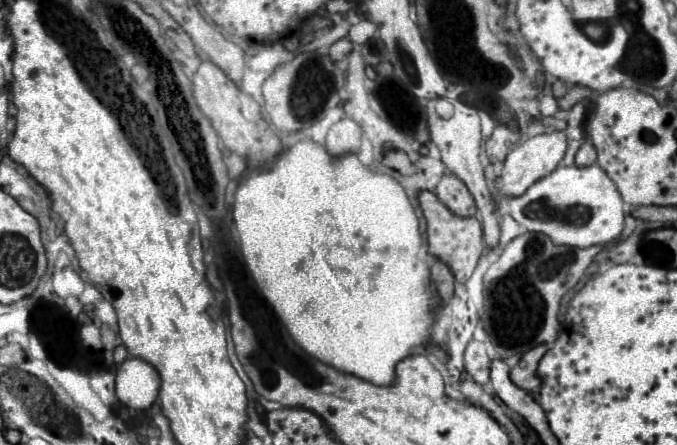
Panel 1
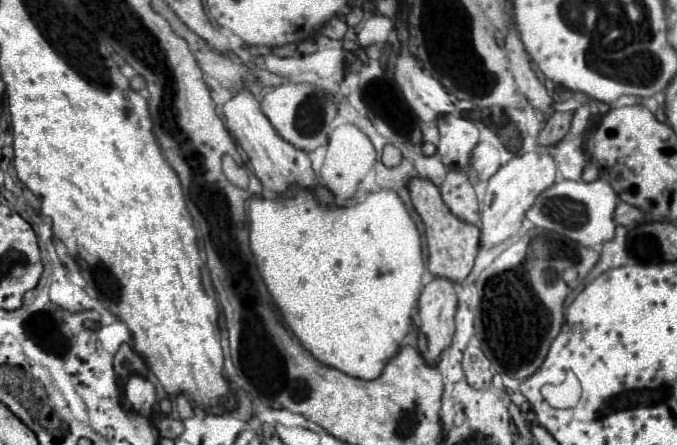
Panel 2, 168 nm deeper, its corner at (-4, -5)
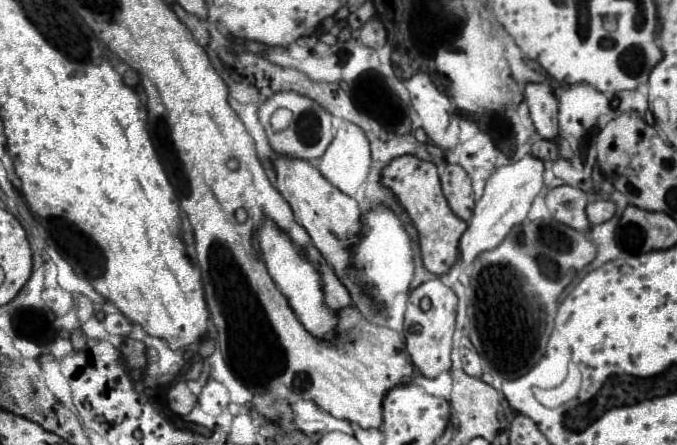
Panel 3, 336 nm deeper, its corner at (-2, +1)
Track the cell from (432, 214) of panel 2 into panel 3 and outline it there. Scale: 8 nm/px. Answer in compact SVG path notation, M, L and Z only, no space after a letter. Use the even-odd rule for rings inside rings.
M410 155L398 157L384 169L382 185L390 187L396 193L396 197L408 211L410 219L414 221L420 235L420 251L422 251L424 267L434 275L448 273L460 259L460 237L464 235L468 223L456 217L448 207L446 197L440 189L436 165Z

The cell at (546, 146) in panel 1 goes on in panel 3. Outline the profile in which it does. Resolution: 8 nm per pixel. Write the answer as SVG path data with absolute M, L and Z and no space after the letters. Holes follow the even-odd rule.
M526 155L520 161L498 167L486 181L484 195L476 203L468 229L464 231L464 235L460 239L462 265L472 263L482 251L498 247L504 241L504 237L510 233L510 229L514 225L520 225L526 219L528 209L542 187L544 187L544 161L534 155Z

